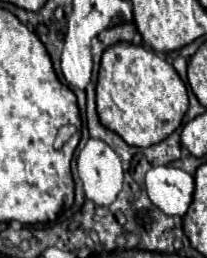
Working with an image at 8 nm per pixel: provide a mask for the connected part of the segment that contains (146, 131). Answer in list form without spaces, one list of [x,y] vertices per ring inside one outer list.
[[[118,41],[104,51],[100,61],[96,109],[102,125],[118,133],[128,145],[150,147],[180,127],[188,109],[188,91],[166,59],[142,45]]]

